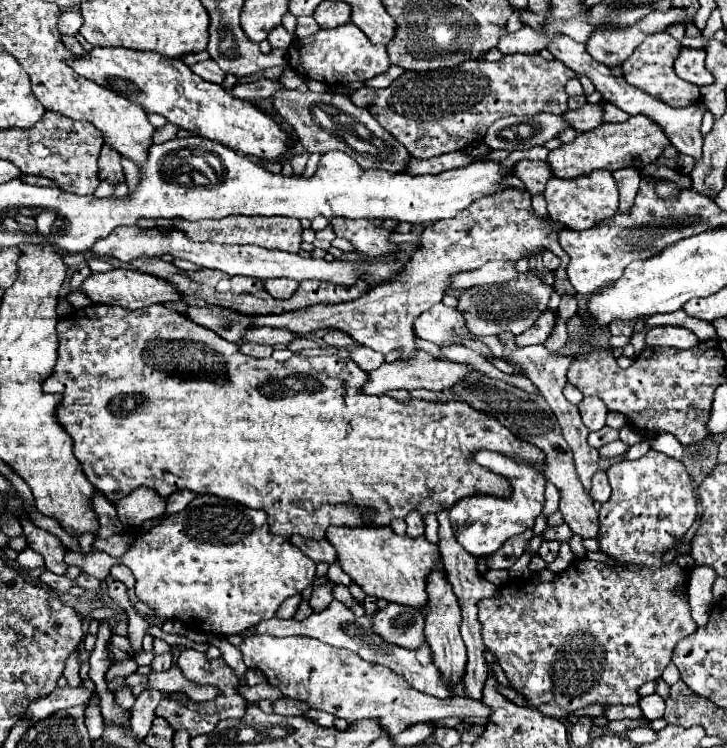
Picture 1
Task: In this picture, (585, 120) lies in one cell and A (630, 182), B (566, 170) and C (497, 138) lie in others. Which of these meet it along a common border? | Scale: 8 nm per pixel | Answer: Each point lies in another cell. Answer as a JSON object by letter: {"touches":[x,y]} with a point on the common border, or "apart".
{"A":"apart","B":{"touches":[591,129]},"C":{"touches":[567,120]}}

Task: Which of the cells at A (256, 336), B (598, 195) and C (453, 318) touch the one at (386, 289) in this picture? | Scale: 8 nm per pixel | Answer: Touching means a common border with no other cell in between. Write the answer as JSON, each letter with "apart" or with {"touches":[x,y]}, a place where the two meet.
{"A":{"touches":[275,327]},"B":{"touches":[556,221]},"C":{"touches":[421,313]}}

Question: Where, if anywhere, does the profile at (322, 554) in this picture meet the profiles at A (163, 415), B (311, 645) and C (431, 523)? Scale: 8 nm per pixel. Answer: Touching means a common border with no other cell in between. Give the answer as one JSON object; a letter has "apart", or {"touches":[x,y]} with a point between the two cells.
{"A":{"touches":[307,537]},"B":"apart","C":"apart"}

